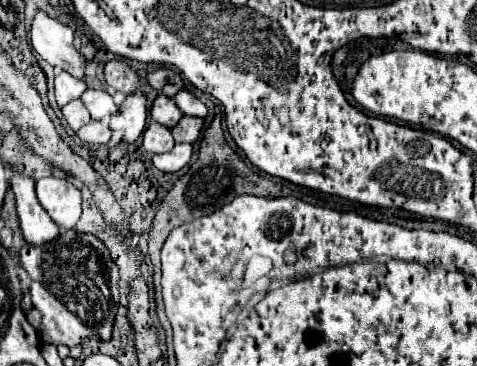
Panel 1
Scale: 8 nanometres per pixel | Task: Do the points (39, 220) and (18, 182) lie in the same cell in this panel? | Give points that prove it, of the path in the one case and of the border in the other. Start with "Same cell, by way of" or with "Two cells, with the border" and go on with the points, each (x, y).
Same cell, by way of (30, 220)

